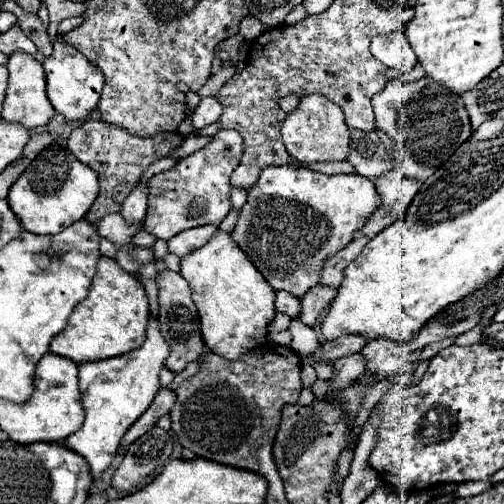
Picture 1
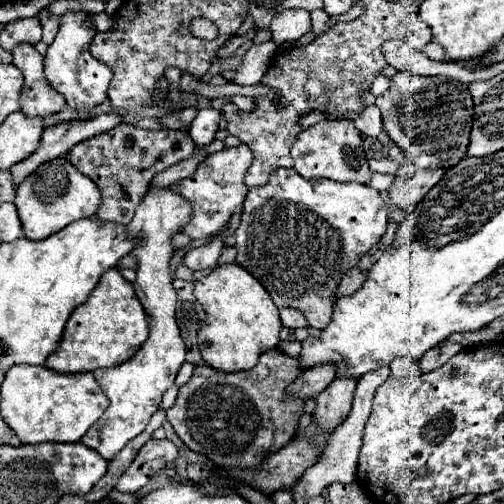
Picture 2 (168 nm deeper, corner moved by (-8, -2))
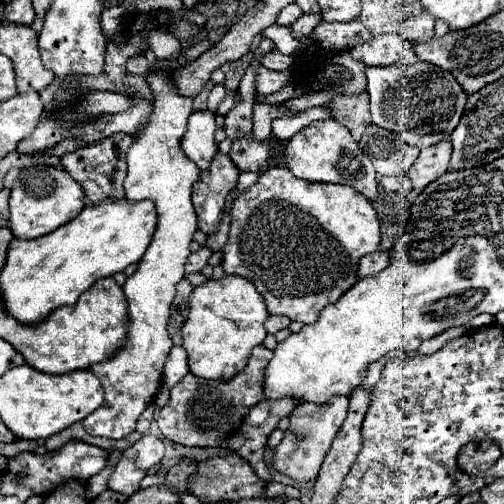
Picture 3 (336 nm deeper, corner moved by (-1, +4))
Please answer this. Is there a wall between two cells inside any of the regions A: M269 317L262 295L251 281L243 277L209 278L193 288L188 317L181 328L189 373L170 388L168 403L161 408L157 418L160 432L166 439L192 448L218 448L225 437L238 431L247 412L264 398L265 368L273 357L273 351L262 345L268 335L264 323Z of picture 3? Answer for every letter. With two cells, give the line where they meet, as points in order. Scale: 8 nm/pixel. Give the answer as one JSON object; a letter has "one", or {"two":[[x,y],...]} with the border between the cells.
{"A":{"two":[[261,344],[255,346],[250,351],[244,367],[229,380],[203,379],[189,373]]}}

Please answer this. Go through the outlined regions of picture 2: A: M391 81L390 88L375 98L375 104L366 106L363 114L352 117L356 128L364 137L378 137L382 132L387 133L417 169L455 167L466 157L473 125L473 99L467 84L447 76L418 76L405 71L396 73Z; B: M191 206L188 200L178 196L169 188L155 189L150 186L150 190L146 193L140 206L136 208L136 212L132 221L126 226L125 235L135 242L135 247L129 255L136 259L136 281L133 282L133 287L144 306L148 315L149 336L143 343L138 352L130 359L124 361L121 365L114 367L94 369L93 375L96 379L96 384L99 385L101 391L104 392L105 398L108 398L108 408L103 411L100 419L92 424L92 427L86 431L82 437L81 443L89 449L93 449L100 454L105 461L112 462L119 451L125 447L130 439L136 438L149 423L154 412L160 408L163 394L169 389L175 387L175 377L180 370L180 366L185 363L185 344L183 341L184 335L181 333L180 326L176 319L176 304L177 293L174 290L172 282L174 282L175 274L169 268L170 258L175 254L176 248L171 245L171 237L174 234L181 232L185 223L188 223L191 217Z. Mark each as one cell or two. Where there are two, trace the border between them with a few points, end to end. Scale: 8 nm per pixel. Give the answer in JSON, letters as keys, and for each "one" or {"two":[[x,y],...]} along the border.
{"A":{"two":[[375,104],[379,109],[385,131]]},"B":"one"}

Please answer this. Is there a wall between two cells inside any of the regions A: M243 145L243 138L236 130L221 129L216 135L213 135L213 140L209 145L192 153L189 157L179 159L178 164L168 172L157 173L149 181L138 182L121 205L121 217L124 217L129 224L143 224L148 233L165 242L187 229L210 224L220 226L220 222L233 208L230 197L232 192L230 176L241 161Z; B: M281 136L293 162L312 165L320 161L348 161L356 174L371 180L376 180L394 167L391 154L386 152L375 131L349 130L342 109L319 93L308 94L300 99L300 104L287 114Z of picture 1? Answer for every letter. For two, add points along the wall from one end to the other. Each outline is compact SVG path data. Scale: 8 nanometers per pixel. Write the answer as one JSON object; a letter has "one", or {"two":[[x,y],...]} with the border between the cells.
{"A":{"two":[[148,181],[149,190],[143,223]]},"B":{"two":[[351,130],[349,133],[350,142],[347,160]]}}

